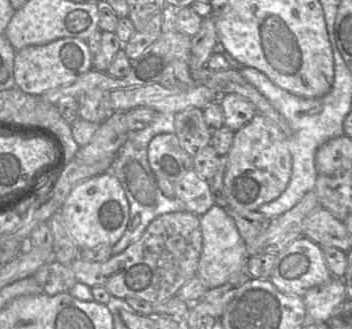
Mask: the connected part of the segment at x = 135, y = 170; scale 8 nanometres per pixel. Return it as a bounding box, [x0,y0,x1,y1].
[107,113,189,254]

